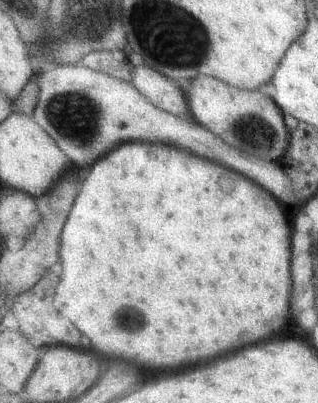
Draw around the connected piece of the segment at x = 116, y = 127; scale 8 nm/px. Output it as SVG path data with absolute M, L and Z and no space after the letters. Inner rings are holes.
M70 64L56 66L54 70L44 72L40 78L40 88L40 104L32 118L58 142L58 146L62 146L62 150L70 156L74 168L78 170L94 168L96 162L104 158L104 154L110 154L108 150L112 150L112 144L168 144L210 158L248 176L286 206L298 204L294 184L284 174L278 160L268 162L252 154L246 154L244 150L228 144L224 138L204 128L196 120L192 122L190 118L182 118L158 108L154 102L150 102L150 98L146 98L146 94L142 94L142 90L138 90L138 86L134 86L134 82L128 84L106 72L86 68L84 64Z

